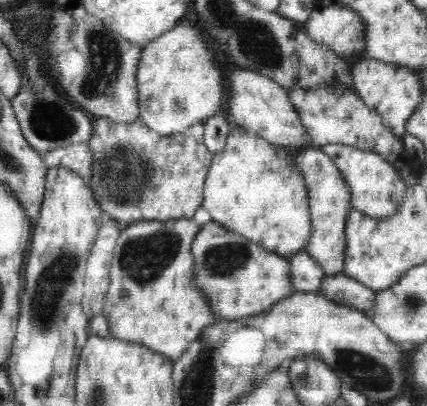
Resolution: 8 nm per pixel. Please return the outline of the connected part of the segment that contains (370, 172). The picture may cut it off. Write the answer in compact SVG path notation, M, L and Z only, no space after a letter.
M340 143L325 144L321 149L332 157L332 161L342 173L344 182L350 187L351 208L376 219L392 216L392 213L400 208L407 189L406 183L394 165L386 161L382 155Z

